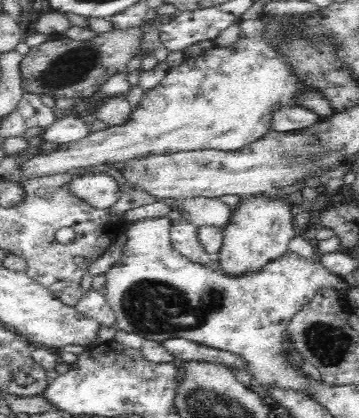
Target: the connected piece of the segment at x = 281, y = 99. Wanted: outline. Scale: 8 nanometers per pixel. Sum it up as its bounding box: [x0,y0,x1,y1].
[21,18,310,179]

